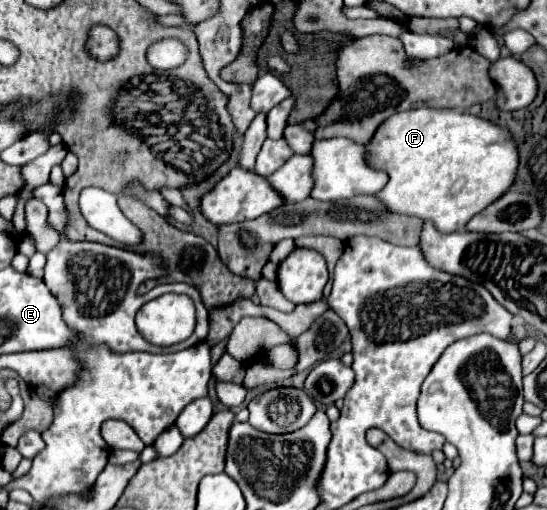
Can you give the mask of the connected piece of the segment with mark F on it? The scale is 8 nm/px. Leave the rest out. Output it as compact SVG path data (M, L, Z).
M422 106L398 112L380 124L376 136L372 136L366 148L368 164L388 174L388 184L376 192L376 198L384 204L384 208L388 208L388 212L432 220L436 230L444 234L464 230L464 224L476 212L482 212L490 202L508 190L516 172L516 146L508 140L508 132L504 132L504 128L498 128L478 116L446 108L438 110Z

